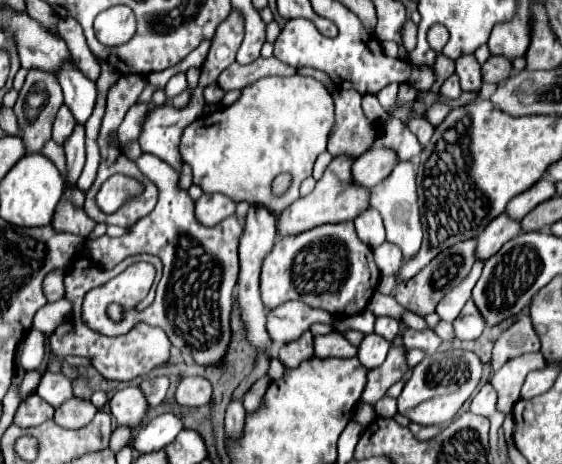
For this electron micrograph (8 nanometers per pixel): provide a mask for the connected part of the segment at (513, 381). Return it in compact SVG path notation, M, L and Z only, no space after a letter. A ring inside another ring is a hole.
M541 352L525 354L509 360L501 370L497 370L491 378L491 386L497 386L497 410L503 414L511 414L513 404L519 400L519 390L523 386L525 376L531 370L543 368L545 358Z

